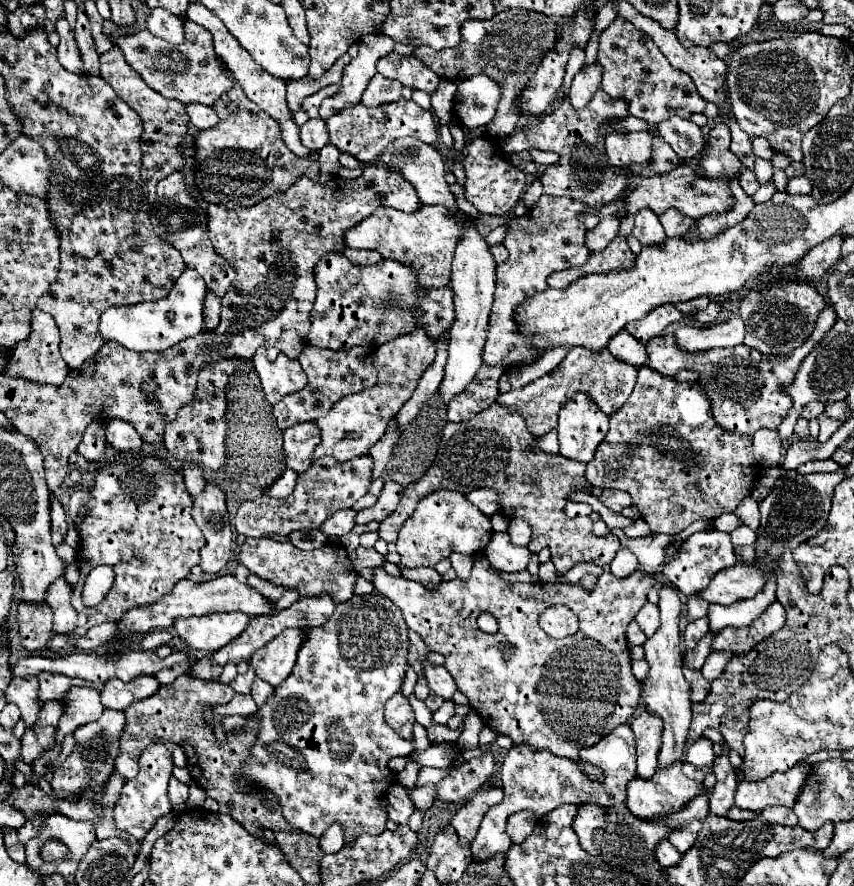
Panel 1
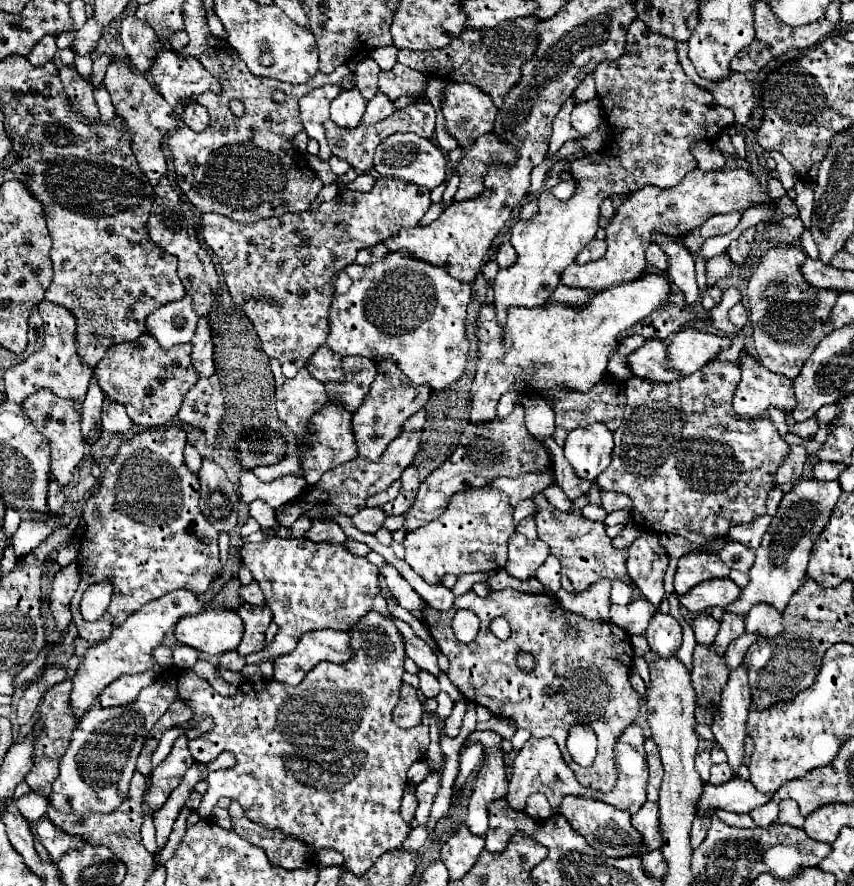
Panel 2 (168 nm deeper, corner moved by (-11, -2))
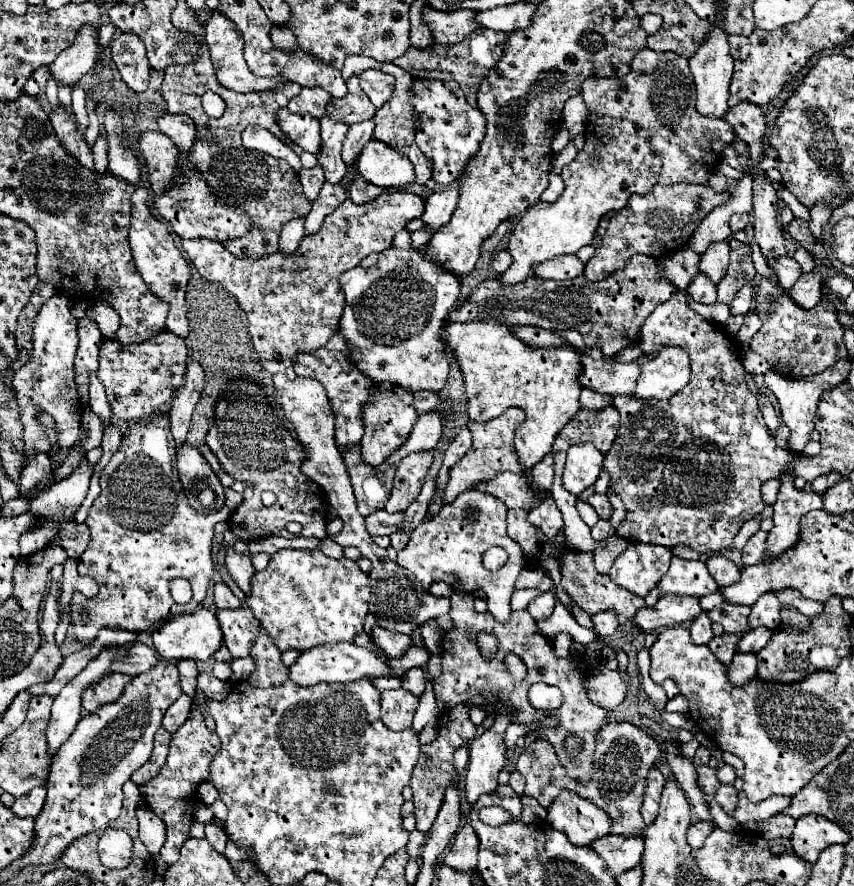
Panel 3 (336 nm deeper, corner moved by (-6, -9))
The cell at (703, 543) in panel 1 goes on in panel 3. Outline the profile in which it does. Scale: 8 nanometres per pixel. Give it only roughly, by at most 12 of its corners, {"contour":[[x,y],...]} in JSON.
{"contour":[[671,559],[671,567],[645,597],[653,607],[661,595],[717,591],[703,561]]}

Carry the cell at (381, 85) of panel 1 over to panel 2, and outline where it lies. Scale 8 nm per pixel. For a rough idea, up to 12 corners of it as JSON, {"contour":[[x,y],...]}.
{"contour":[[376,94],[362,116],[364,124],[394,114],[394,102]]}

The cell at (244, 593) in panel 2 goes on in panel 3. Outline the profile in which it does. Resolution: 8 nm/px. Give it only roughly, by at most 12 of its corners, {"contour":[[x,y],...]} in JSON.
{"contour":[[215,583],[215,607],[239,609],[237,599],[225,583]]}

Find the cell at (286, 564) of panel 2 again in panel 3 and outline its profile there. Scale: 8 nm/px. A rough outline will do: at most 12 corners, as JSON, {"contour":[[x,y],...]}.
{"contour":[[281,549],[245,601],[279,651],[351,643],[355,561]]}

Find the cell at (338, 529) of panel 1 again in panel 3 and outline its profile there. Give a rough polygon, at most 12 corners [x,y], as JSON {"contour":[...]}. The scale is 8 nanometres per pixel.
{"contour":[[385,509],[365,517],[371,537],[393,535],[403,523],[403,513]]}

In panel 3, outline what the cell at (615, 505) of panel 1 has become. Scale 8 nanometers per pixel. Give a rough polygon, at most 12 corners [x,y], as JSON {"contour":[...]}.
{"contour":[[599,493],[589,497],[589,505],[601,519],[613,513],[607,495]]}

